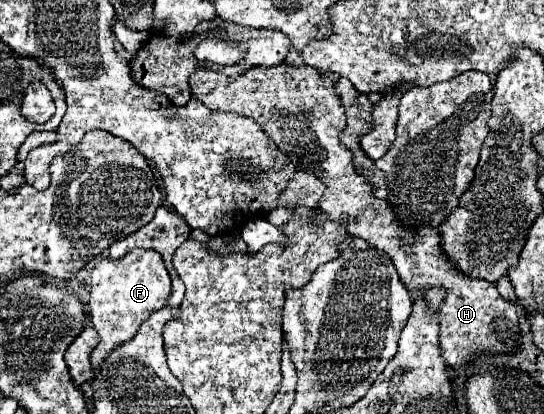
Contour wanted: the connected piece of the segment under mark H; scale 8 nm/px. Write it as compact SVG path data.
M272 66L272 68L250 68L246 74L228 78L224 74L218 74L214 70L198 68L190 76L190 88L192 96L198 98L202 104L206 104L212 110L230 110L240 112L242 116L254 118L260 128L278 144L278 148L292 160L296 170L310 172L326 186L324 196L320 198L320 208L328 212L328 216L348 216L344 224L350 235L362 238L371 247L384 250L390 256L394 268L400 274L400 280L406 284L408 292L416 292L418 288L436 288L442 286L446 290L444 304L440 304L440 352L442 360L448 368L452 368L456 374L464 374L466 366L472 364L482 354L514 354L520 348L520 316L516 312L514 304L508 304L498 294L496 286L486 284L486 280L472 280L452 268L452 264L446 260L446 256L440 250L440 234L436 228L406 228L398 222L396 212L386 200L378 200L374 196L374 186L370 180L366 180L362 174L356 172L352 162L352 152L340 142L340 132L346 128L346 114L344 108L340 108L340 100L336 100L332 92L332 80L326 76L320 76L316 68L310 66Z

